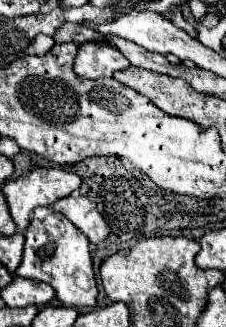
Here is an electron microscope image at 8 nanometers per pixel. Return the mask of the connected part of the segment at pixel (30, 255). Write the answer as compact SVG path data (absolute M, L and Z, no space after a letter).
M36 207L30 227L26 229L26 243L24 243L24 257L20 267L16 269L18 277L28 277L36 281L44 281L54 287L56 297L74 309L96 307L98 303L98 287L94 279L88 239L68 223L62 215L56 215L52 207Z

